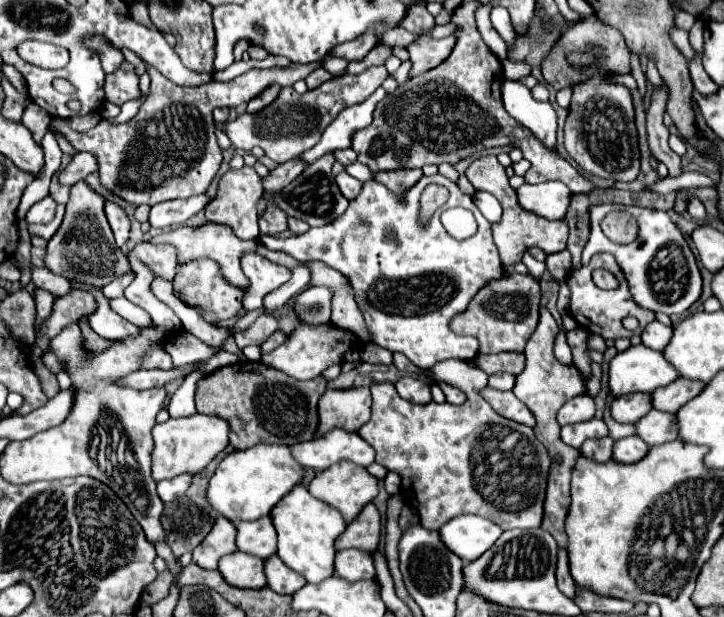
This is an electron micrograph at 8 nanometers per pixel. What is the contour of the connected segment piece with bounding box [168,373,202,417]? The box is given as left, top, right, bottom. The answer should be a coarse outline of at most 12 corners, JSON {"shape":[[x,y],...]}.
{"shape":[[202,375],[184,379],[168,405],[170,417],[196,413],[194,389]]}

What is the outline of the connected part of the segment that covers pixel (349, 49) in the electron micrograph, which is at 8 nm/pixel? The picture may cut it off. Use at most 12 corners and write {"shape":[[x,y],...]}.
{"shape":[[376,29],[334,47],[330,55],[362,59],[376,45]]}

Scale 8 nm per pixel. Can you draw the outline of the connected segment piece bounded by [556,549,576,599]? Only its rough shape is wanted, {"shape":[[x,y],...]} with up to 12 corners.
{"shape":[[566,551],[558,553],[558,589],[574,599],[576,585],[568,571]]}

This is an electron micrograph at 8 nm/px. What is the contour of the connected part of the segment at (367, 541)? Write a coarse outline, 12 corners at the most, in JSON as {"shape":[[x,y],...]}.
{"shape":[[372,503],[348,523],[334,547],[372,553],[380,515]]}

